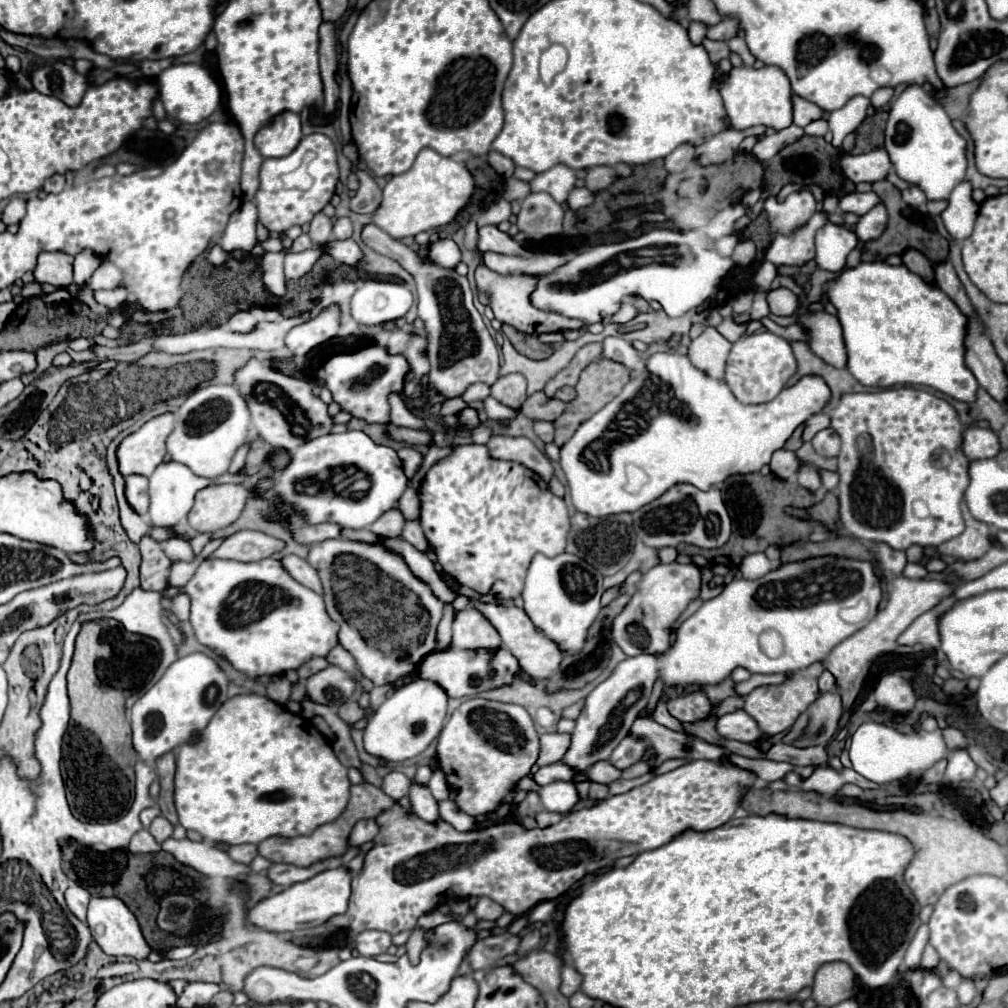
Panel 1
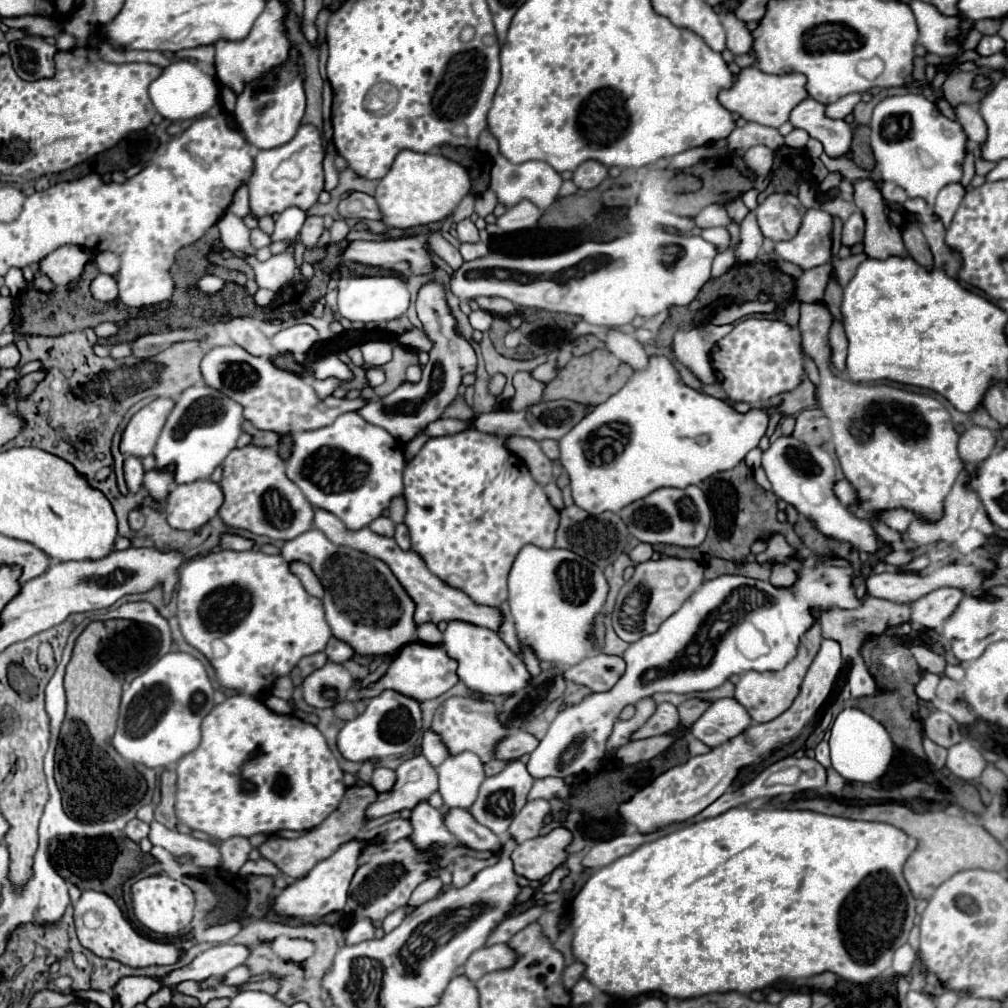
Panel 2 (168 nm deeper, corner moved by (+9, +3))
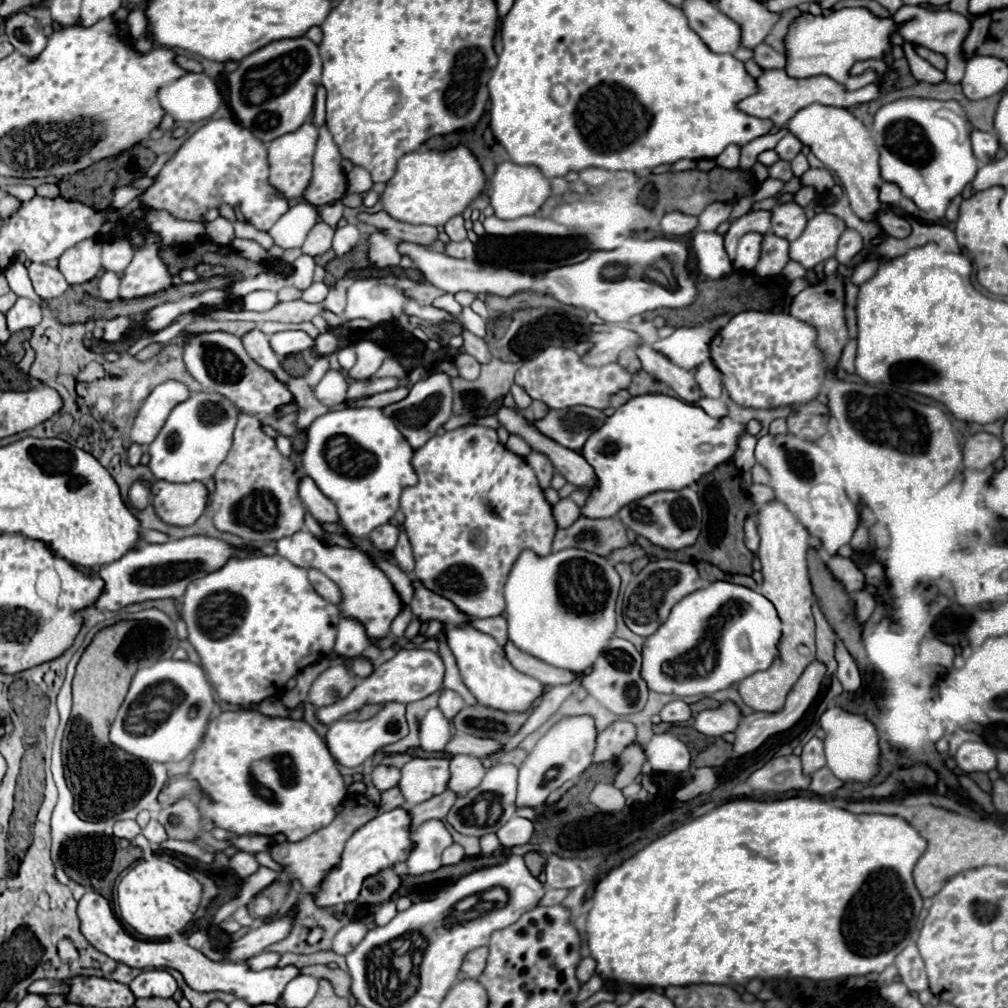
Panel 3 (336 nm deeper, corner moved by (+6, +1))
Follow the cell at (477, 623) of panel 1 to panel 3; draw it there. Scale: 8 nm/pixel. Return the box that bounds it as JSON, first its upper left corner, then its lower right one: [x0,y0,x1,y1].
[446,627,542,713]

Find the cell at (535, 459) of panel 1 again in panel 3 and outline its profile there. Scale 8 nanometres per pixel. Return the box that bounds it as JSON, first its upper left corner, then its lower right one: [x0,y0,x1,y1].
[528,451,554,489]

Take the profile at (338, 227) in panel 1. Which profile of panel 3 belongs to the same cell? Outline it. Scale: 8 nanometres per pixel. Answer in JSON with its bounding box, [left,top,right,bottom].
[332,225,360,257]

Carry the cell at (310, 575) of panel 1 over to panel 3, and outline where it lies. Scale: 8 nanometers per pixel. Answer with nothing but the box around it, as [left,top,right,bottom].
[308,569,340,605]

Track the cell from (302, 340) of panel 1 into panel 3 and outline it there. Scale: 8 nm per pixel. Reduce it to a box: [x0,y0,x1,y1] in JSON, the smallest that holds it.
[270,331,314,357]

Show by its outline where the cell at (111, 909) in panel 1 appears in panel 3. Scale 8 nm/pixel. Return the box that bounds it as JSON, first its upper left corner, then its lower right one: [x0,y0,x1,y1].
[78,891,298,1005]

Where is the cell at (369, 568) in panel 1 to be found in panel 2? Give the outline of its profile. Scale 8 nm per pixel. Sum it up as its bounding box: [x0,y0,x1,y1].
[281,529,417,655]

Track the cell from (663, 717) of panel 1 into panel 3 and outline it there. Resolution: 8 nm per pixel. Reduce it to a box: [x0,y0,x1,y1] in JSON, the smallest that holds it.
[660,701,690,725]

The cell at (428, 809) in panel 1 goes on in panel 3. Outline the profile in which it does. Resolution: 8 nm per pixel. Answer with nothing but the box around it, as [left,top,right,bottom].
[406,819,452,875]

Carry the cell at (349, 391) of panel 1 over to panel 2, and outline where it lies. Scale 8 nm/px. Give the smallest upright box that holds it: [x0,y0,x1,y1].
[313,355,353,381]

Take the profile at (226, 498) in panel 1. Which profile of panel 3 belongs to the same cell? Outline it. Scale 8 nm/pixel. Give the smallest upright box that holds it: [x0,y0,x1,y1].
[150,481,208,527]

